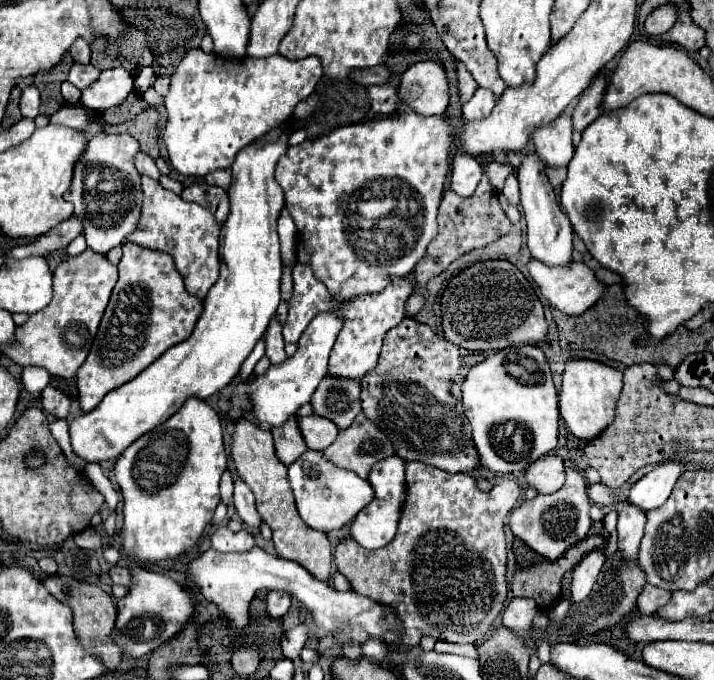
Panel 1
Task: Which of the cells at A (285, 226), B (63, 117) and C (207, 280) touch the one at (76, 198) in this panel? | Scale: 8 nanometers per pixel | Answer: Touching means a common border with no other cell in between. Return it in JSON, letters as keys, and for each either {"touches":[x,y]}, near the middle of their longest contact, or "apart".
{"A":"apart","B":{"touches":[95,135]},"C":{"touches":[140,209]}}

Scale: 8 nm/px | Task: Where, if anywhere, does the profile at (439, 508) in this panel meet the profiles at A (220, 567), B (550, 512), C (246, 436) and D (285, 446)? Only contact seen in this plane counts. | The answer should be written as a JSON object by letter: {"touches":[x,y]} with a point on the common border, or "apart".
{"A":{"touches":[384,606]},"B":{"touches":[512,509]},"C":{"touches":[332,560]},"D":"apart"}

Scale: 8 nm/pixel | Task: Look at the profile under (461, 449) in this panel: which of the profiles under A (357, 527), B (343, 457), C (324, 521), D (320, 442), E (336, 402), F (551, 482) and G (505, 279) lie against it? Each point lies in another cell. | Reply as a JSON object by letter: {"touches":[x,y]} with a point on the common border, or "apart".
{"A":{"touches":[401,458]},"B":{"touches":[382,429]},"C":"apart","D":"apart","E":{"touches":[360,399]},"F":"apart","G":{"touches":[451,342]}}

